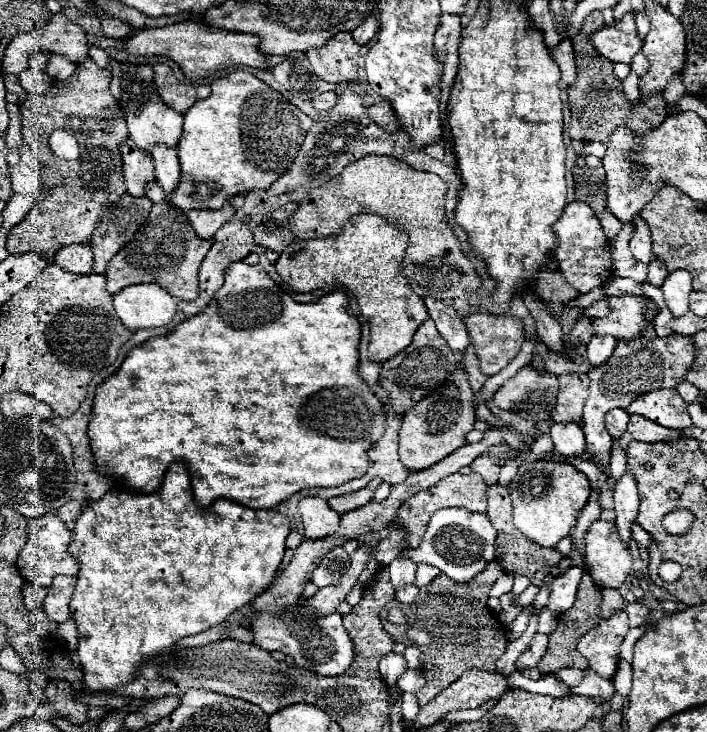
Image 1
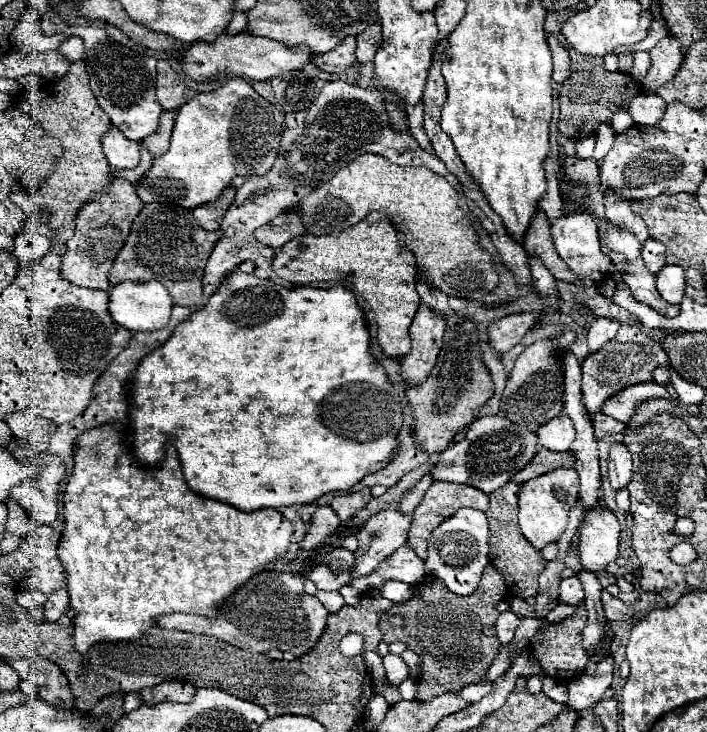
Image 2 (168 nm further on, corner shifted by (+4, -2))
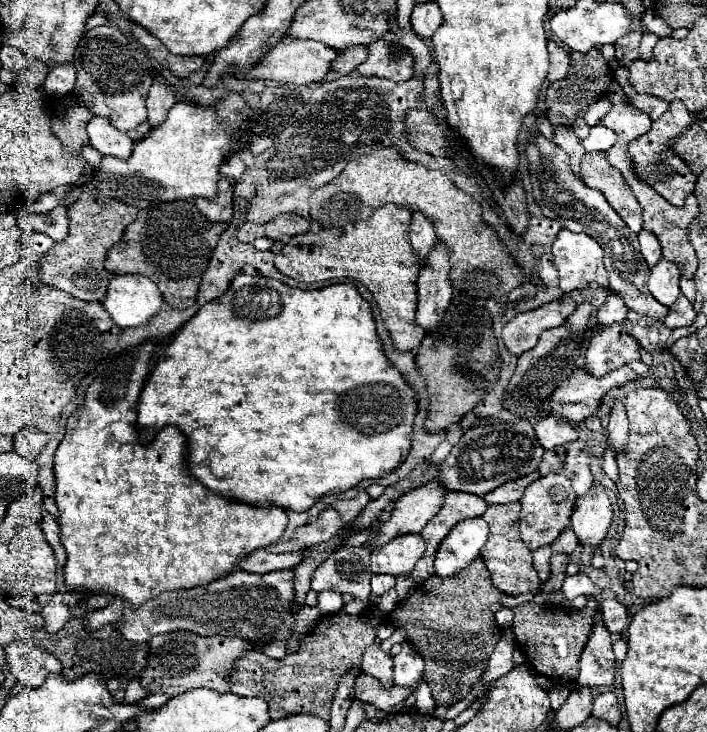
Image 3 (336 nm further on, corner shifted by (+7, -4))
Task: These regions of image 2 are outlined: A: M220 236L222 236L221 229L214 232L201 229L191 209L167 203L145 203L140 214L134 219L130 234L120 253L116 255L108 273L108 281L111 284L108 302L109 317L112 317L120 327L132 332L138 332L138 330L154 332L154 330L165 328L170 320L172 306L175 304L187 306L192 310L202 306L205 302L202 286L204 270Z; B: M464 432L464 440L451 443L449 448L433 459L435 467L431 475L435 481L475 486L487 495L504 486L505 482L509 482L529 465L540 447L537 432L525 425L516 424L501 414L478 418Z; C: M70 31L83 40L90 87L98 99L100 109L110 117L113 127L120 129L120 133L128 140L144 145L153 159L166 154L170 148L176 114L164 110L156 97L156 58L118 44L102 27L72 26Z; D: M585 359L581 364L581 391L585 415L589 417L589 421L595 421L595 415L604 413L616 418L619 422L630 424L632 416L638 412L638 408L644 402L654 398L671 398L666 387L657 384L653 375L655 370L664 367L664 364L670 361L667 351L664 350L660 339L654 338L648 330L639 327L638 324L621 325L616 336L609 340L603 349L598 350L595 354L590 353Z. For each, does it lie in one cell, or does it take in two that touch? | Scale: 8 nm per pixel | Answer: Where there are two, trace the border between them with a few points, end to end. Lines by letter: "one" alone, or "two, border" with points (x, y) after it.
A: two, border (111, 287), (126, 280), (156, 280), (167, 289), (174, 304)
B: one
C: two, border (165, 110), (159, 117), (158, 128), (141, 143)
D: two, border (654, 381), (627, 385), (603, 404), (601, 412)

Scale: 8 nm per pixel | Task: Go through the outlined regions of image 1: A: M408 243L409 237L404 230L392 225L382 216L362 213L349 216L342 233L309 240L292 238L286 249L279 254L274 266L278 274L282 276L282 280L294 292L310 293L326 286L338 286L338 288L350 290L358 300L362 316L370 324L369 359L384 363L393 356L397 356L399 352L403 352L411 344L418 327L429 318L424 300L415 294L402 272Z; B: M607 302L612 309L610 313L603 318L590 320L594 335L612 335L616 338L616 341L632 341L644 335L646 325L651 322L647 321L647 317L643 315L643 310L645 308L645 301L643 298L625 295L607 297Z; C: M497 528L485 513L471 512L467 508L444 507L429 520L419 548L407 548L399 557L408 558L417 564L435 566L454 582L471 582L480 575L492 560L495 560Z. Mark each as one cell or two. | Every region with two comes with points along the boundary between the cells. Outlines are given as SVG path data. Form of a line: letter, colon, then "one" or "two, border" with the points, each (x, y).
A: one
B: one
C: one

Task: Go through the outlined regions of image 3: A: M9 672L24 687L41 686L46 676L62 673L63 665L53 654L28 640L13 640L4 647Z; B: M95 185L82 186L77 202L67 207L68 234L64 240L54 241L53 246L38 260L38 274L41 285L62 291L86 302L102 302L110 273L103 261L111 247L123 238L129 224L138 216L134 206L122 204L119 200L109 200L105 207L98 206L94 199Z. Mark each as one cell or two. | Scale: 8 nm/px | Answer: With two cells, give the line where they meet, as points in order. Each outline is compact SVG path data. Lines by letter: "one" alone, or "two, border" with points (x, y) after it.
A: one
B: one

